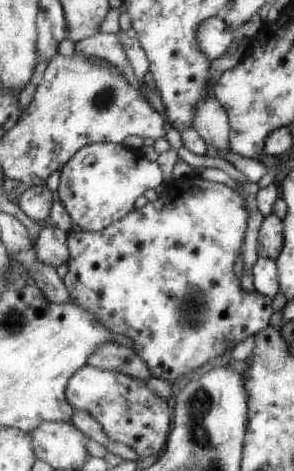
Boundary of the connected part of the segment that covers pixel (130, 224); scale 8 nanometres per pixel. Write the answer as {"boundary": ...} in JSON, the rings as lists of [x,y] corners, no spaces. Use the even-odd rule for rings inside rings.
{"boundary":[[[198,171],[198,175],[190,183],[186,183],[186,181],[189,182],[189,177],[182,178],[182,181],[178,181],[178,185],[174,185],[174,191],[176,191],[174,196],[167,195],[149,201],[141,209],[135,209],[128,217],[121,219],[104,231],[87,232],[84,230],[81,233],[70,231],[71,260],[68,263],[70,270],[65,280],[72,293],[72,300],[96,313],[114,333],[130,337],[134,341],[134,348],[140,357],[152,367],[154,377],[168,379],[170,382],[183,376],[186,377],[187,373],[200,369],[210,359],[224,355],[230,347],[234,348],[248,337],[258,335],[262,329],[270,327],[270,319],[276,313],[274,312],[274,298],[262,294],[257,289],[245,291],[242,288],[241,279],[234,271],[238,257],[242,255],[242,247],[246,243],[246,233],[248,233],[248,225],[250,225],[250,207],[248,207],[246,197],[230,185],[209,181],[200,176],[200,171]]]}

